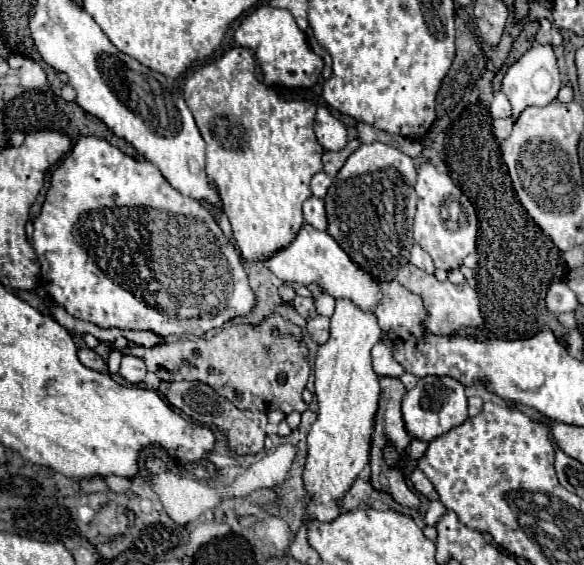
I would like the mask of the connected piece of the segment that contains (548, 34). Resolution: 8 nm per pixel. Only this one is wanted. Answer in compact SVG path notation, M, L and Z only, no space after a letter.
M548 19L540 21L540 31L538 31L536 39L538 39L540 45L552 45L552 47L562 45L562 41L564 41L562 35L560 35L560 31L558 31L558 27L554 27Z

